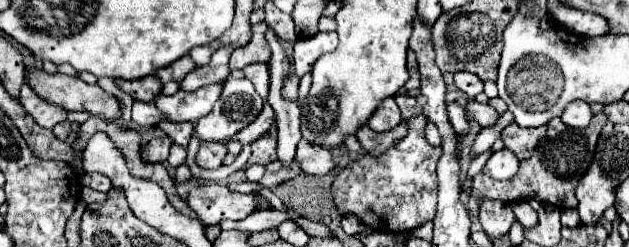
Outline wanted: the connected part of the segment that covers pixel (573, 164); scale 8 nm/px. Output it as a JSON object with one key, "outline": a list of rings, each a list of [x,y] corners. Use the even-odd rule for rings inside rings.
{"outline":[[[595,113],[591,119],[591,125],[587,129],[571,129],[567,125],[563,125],[563,121],[559,117],[549,121],[549,129],[547,135],[541,139],[541,143],[537,145],[537,151],[533,153],[531,159],[523,159],[521,167],[517,171],[515,177],[507,179],[507,181],[495,181],[485,173],[477,173],[473,179],[473,195],[469,197],[469,211],[473,215],[477,215],[477,203],[479,197],[491,197],[491,199],[501,199],[505,203],[513,201],[513,199],[523,199],[523,201],[539,201],[539,203],[551,203],[559,209],[573,209],[577,207],[577,197],[575,197],[575,189],[579,179],[583,177],[583,173],[587,171],[589,163],[593,161],[593,153],[595,153],[595,145],[601,133],[601,127],[605,125],[605,115],[603,113]]]}

